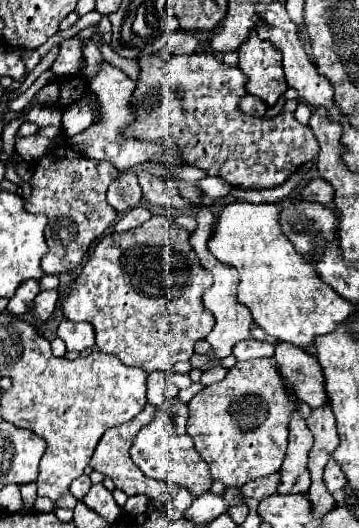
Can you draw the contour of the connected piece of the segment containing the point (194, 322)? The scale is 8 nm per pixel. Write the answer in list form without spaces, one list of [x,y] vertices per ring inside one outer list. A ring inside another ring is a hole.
[[[153,216],[151,220],[147,220],[145,224],[141,224],[139,228],[133,228],[129,232],[121,232],[121,234],[107,234],[99,240],[99,244],[95,246],[93,254],[89,256],[85,268],[81,270],[81,274],[75,278],[75,282],[71,284],[71,292],[67,294],[67,298],[61,302],[61,308],[63,308],[63,316],[71,322],[89,322],[93,328],[95,328],[95,338],[97,338],[97,346],[101,352],[109,352],[109,354],[115,354],[117,358],[121,358],[121,362],[125,366],[135,366],[135,368],[143,368],[145,372],[155,372],[155,370],[161,370],[161,372],[169,372],[173,370],[173,366],[181,360],[189,360],[193,356],[193,346],[195,342],[203,340],[211,328],[213,328],[213,314],[203,306],[201,302],[201,296],[203,292],[213,284],[213,278],[209,276],[209,270],[201,268],[199,260],[197,260],[197,254],[193,252],[191,244],[189,244],[189,232],[185,232],[183,228],[177,228],[169,218],[165,216]]]

